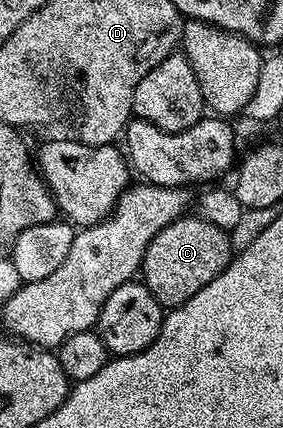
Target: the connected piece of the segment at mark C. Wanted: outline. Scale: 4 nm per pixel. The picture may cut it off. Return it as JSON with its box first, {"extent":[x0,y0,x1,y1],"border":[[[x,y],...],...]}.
{"extent":[142,215,233,311],"border":[[[185,215],[162,227],[162,231],[154,235],[150,247],[146,247],[142,283],[165,310],[171,311],[198,295],[210,279],[222,275],[233,256],[232,239],[226,230],[197,215]]]}

